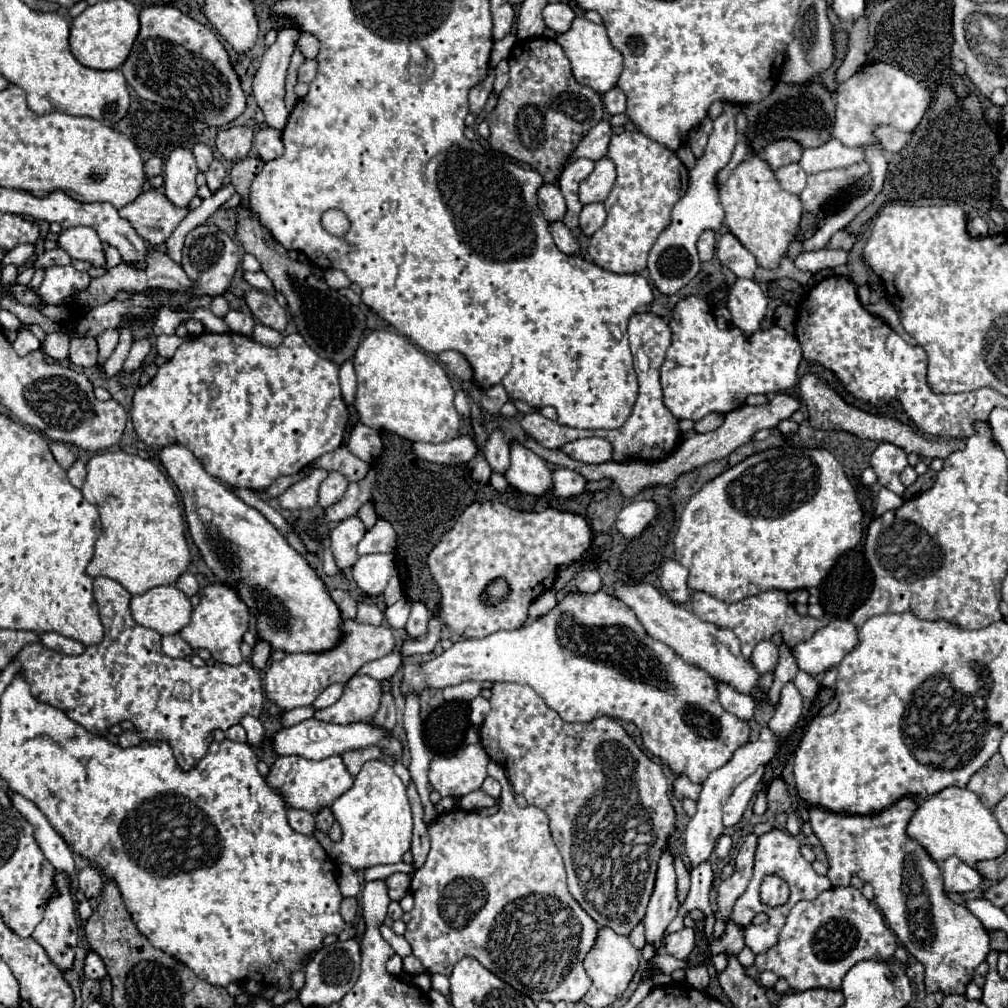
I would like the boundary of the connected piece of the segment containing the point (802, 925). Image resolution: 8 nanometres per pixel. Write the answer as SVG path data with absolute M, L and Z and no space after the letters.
M834 887L814 901L798 901L778 935L778 943L756 955L754 965L760 971L772 971L802 993L808 989L840 989L844 975L864 959L886 961L894 955L898 943L884 925L882 913L856 889Z

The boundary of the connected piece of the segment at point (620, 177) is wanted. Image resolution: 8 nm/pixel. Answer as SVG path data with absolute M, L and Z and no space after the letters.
M638 131L614 135L606 157L614 161L616 183L604 201L608 213L606 223L588 241L588 257L612 273L642 273L654 239L670 223L670 211L688 187L688 169L674 151L650 141Z

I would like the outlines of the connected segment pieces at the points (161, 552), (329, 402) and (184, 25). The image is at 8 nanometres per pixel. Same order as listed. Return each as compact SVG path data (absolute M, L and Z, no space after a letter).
M102 451L94 455L86 467L88 477L82 485L82 495L88 503L94 503L102 521L102 533L96 541L96 551L92 561L88 563L86 573L90 577L110 577L118 581L124 589L128 589L132 595L142 595L158 585L176 583L176 579L188 569L190 551L184 537L184 519L180 513L178 499L166 475L160 471L158 463L124 451Z
M202 333L186 343L182 343L178 347L178 351L174 353L174 357L160 365L158 367L158 373L156 377L142 389L138 389L134 393L134 403L132 403L132 423L134 423L134 429L138 433L138 437L150 445L150 447L164 447L168 443L180 443L184 447L188 447L204 465L204 469L224 481L226 485L230 487L244 487L244 489L252 489L252 491L264 491L268 489L280 475L292 475L292 473L298 473L302 471L304 467L312 465L320 455L328 453L328 451L334 451L342 445L342 439L344 439L344 431L346 431L346 425L348 425L348 409L346 409L346 403L342 399L342 393L340 393L340 385L338 385L338 371L340 371L340 365L330 361L330 359L324 359L320 357L312 347L306 345L306 341L302 339L302 335L298 333L292 333L288 335L280 347L264 347L244 335L238 335L238 333Z
M172 5L148 7L140 13L138 39L120 71L138 97L182 111L210 127L224 127L246 109L238 73L216 33Z

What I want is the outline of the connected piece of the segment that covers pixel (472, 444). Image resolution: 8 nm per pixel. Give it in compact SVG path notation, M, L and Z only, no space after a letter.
M458 435L444 443L414 443L414 455L424 461L440 463L440 465L456 465L468 463L476 457L476 441L468 435Z

